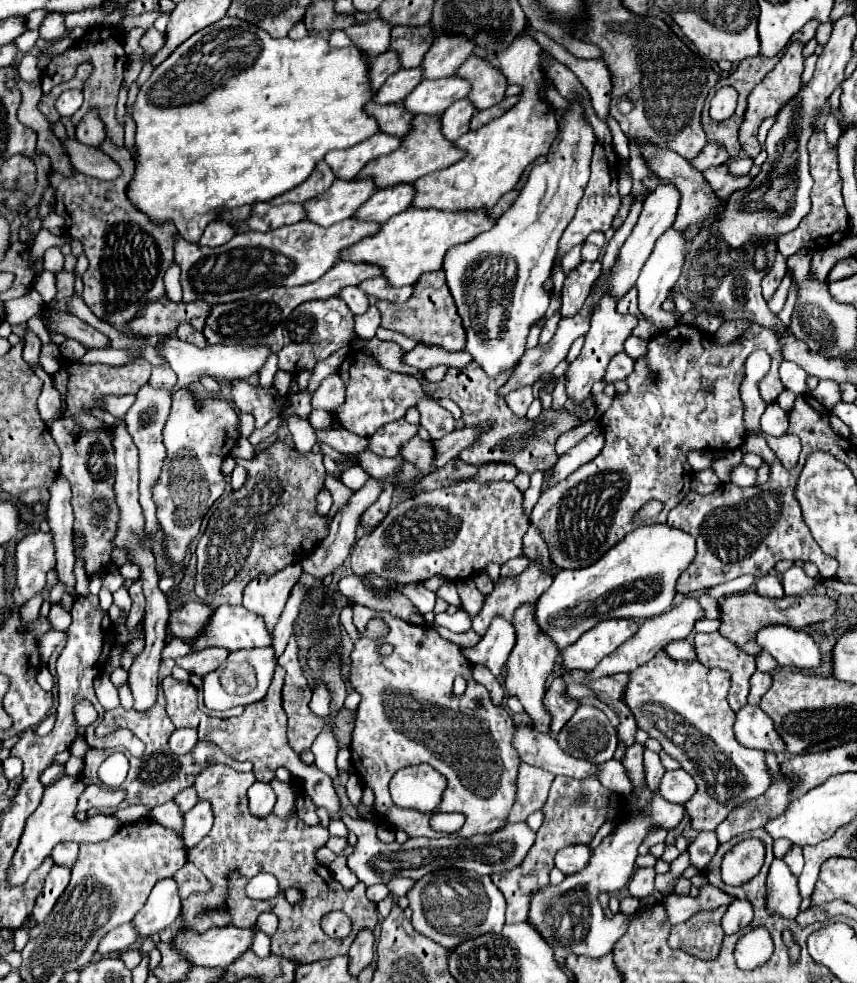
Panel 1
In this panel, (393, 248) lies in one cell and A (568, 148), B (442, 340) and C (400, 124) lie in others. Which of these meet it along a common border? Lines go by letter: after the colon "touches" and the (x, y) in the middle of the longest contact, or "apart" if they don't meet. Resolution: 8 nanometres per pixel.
A: touches (464, 242)
B: touches (426, 273)
C: apart

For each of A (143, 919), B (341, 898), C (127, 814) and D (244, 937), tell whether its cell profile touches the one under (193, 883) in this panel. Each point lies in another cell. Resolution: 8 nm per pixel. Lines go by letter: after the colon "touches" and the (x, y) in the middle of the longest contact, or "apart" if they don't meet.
A: touches (177, 888)
B: touches (203, 875)
C: apart
D: apart

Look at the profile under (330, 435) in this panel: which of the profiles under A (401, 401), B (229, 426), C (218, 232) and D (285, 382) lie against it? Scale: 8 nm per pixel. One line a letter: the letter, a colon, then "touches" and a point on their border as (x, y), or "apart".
A: touches (355, 433)
B: apart
C: apart
D: apart

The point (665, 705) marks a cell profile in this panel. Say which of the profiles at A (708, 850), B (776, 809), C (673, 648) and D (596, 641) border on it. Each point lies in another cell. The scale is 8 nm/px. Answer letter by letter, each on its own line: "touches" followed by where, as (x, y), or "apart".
A: touches (706, 830)
B: touches (753, 798)
C: touches (679, 659)
D: apart

